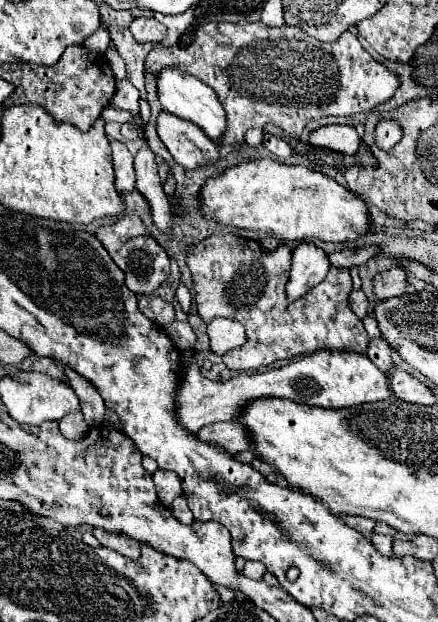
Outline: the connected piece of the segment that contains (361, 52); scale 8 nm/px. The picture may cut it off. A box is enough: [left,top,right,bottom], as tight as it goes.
[145,22,401,144]

